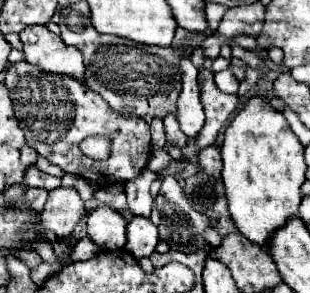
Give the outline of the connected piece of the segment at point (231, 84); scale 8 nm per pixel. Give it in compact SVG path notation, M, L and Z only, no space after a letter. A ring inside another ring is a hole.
M223 70L223 72L217 72L215 74L215 84L221 92L225 94L237 94L237 88L239 88L239 82L237 78L233 76L231 70Z

